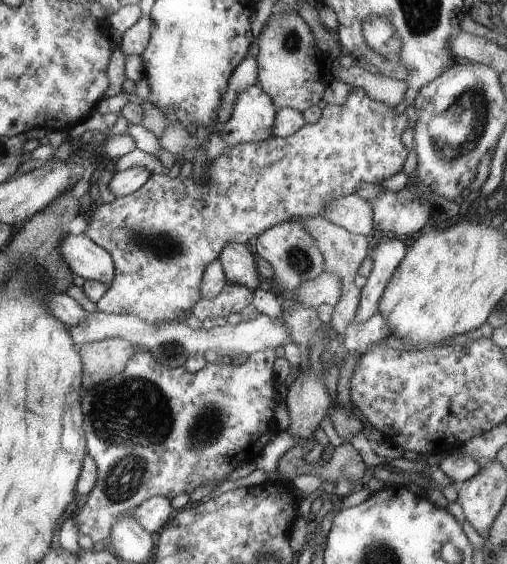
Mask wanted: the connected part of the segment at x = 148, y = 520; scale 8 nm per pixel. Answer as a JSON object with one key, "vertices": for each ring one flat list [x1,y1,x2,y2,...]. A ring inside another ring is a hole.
{"vertices":[[155,496,131,511,129,515,134,517,143,529,152,534,158,533,171,521,170,514,173,510,170,500]]}

